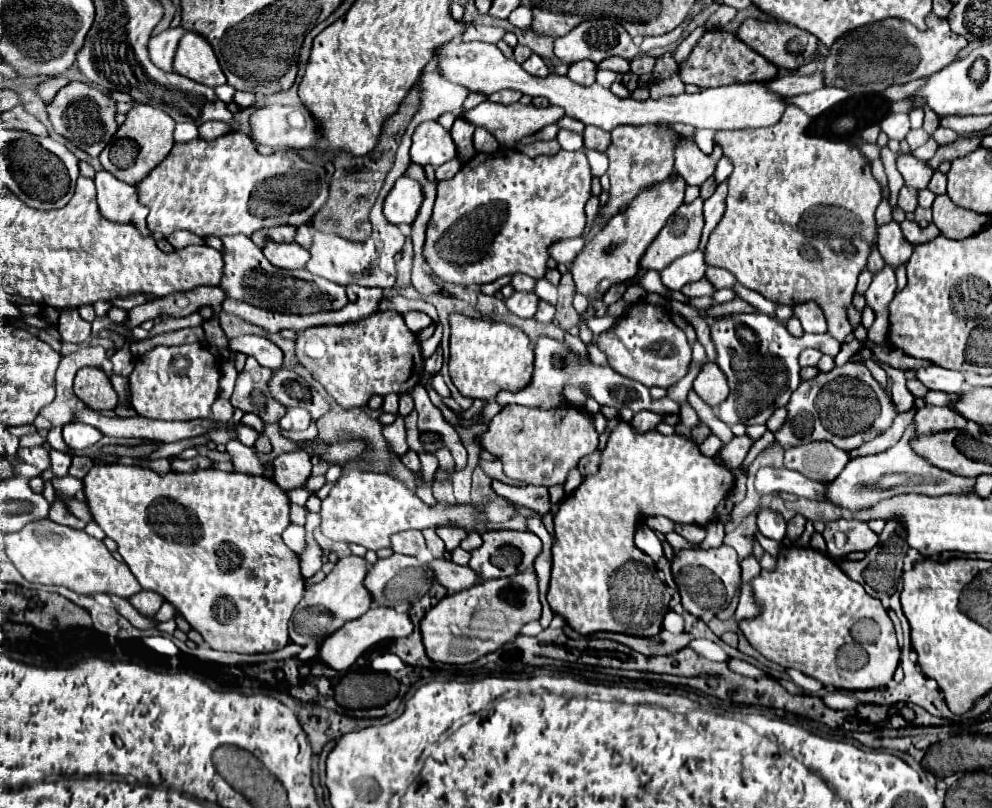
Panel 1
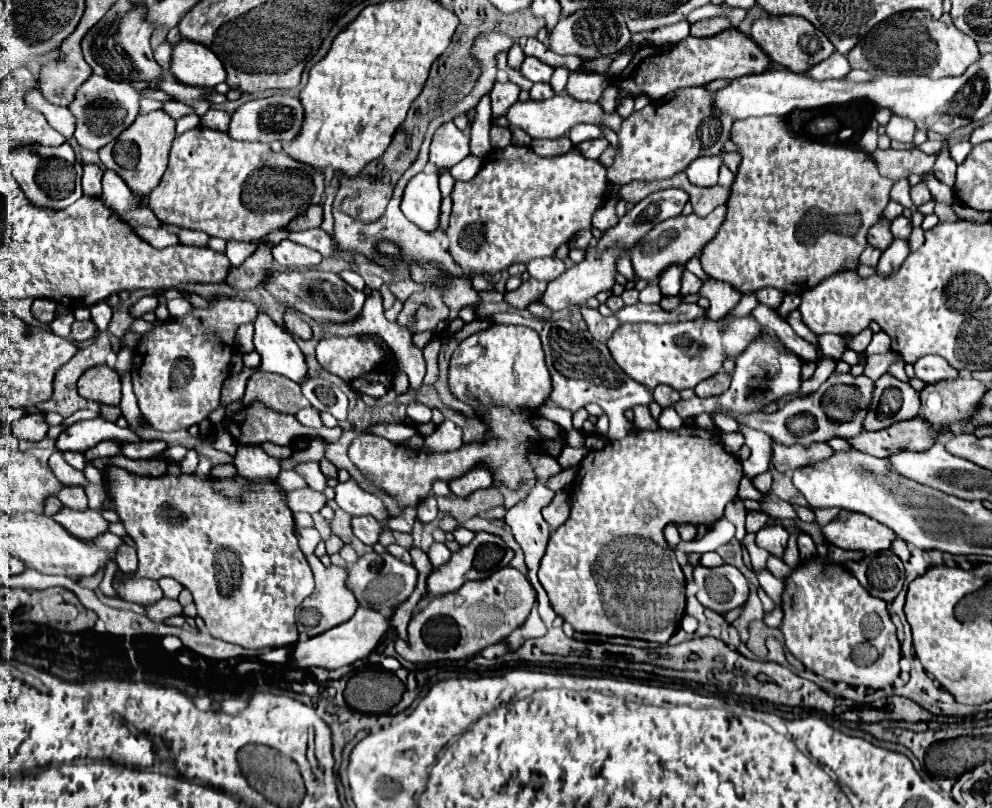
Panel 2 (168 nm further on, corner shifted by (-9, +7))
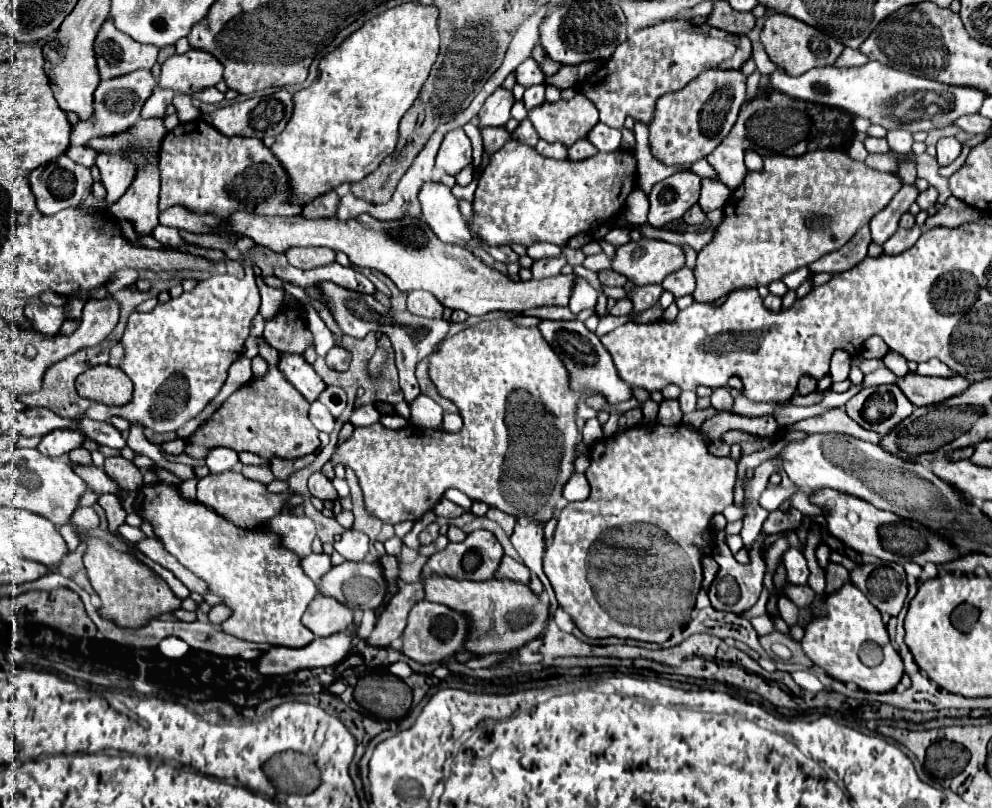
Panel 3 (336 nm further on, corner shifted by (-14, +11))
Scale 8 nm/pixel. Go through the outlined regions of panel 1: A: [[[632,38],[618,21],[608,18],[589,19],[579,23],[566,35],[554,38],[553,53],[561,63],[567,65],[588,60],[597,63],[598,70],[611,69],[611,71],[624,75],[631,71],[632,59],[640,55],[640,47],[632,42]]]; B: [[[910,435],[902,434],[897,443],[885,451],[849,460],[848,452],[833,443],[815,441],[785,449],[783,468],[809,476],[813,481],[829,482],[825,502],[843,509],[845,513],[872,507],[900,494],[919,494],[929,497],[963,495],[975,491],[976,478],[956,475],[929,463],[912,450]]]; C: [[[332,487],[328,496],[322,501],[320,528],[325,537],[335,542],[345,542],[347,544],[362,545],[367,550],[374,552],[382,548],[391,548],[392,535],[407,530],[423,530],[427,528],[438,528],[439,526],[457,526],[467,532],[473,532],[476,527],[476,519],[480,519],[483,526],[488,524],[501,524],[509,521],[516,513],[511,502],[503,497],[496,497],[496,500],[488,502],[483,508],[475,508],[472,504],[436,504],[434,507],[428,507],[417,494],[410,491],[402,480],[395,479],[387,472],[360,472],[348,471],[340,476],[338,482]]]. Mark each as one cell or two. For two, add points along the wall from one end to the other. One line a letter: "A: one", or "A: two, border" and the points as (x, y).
A: two, border (629, 62), (623, 57), (613, 55), (603, 58), (597, 63)
B: two, border (849, 460), (840, 473), (829, 482)
C: one

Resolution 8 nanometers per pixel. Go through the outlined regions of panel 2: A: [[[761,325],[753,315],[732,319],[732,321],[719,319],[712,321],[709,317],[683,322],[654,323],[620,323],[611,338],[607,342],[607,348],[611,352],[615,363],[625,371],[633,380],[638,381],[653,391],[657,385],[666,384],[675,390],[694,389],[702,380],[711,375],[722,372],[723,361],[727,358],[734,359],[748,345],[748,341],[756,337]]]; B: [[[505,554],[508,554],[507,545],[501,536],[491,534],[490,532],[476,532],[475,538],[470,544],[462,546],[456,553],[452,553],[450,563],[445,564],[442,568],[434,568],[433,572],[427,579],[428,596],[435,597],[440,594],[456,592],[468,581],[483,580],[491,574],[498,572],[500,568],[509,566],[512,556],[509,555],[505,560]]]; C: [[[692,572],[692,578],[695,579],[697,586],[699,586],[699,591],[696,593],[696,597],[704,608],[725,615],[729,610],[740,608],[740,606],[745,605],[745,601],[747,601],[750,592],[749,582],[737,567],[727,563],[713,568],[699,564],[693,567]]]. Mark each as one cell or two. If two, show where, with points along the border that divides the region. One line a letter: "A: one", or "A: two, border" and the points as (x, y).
A: one
B: one
C: one

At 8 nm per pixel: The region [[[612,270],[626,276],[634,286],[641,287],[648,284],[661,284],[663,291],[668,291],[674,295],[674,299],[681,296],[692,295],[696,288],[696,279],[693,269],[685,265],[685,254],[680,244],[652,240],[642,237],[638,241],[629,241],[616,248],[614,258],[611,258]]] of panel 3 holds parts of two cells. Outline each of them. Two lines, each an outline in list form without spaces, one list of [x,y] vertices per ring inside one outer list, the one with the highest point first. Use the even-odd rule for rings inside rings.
[[[642,237],[616,248],[611,258],[612,270],[626,276],[634,286],[661,284],[672,272],[685,266],[680,244]]]
[[[683,266],[681,270],[672,272],[669,276],[664,278],[661,283],[663,291],[668,291],[674,295],[674,299],[681,296],[692,295],[696,288],[696,279],[693,274],[693,269]]]

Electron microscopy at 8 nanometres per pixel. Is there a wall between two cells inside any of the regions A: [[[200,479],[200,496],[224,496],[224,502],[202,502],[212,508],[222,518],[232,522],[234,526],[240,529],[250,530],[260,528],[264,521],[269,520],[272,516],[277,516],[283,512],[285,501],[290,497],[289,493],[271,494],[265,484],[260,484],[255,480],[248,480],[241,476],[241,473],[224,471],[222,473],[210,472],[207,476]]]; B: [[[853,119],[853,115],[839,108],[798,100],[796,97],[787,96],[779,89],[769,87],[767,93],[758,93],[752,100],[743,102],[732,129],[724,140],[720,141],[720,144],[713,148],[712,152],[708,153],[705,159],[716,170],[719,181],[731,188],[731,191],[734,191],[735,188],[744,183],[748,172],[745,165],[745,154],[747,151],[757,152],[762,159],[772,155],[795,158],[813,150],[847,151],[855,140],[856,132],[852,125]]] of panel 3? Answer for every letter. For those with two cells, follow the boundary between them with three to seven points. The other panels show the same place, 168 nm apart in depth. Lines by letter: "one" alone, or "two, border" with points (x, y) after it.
A: one
B: one

